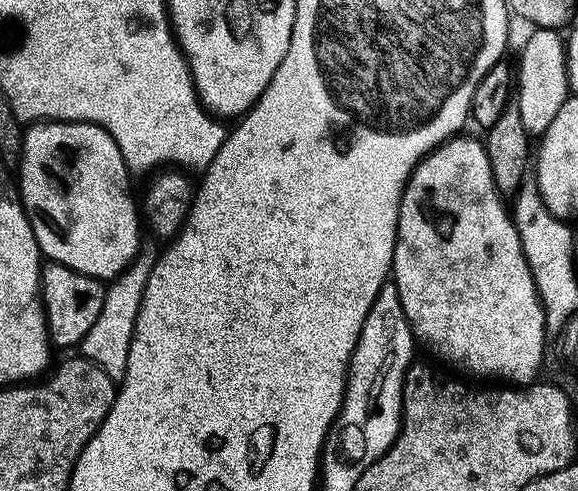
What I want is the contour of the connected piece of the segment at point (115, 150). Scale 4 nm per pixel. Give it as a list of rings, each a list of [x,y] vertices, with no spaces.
[[[35,122],[26,132],[24,152],[22,153],[20,163],[21,170],[22,190],[20,186],[20,201],[26,207],[27,216],[30,217],[30,223],[38,241],[38,249],[42,251],[49,261],[59,262],[76,272],[80,272],[84,276],[92,276],[97,282],[109,284],[117,280],[137,260],[139,254],[144,249],[144,243],[142,243],[142,230],[144,234],[144,226],[140,221],[140,206],[139,203],[138,206],[134,203],[134,190],[130,187],[130,181],[132,181],[130,169],[126,166],[126,161],[116,144],[116,140],[112,140],[109,132],[100,126],[93,126],[87,122]]]

